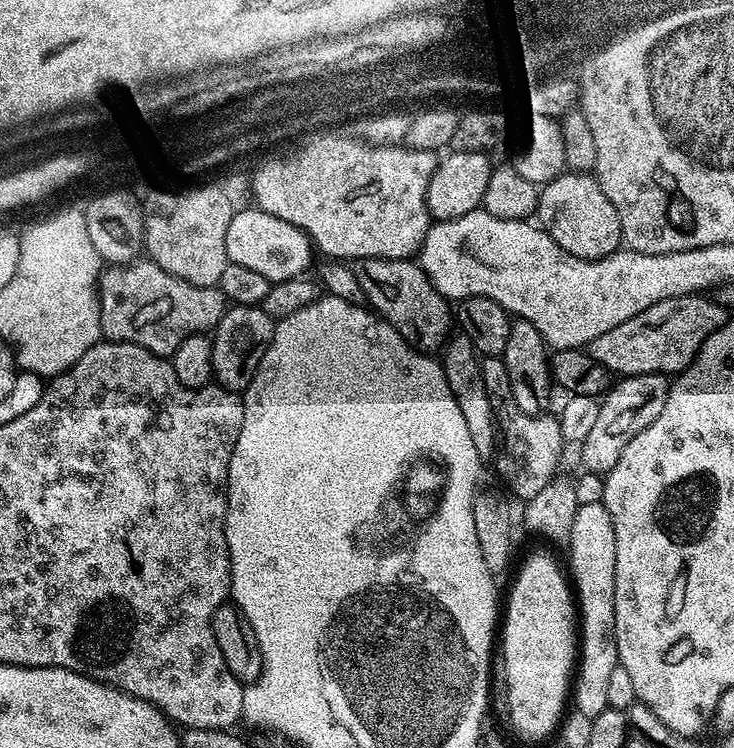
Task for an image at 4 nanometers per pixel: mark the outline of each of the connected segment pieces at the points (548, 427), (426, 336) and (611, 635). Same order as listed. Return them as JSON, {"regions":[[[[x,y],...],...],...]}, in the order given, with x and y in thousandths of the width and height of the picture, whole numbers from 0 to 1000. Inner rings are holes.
{"regions":[[[[658,477],[654,489],[668,543],[674,547],[674,571],[678,574],[678,592],[674,595],[673,606],[676,631],[687,640],[688,650],[693,652],[691,656],[699,664],[703,662],[708,671],[718,671],[759,635],[763,603],[771,599],[763,563],[752,553],[718,556],[704,548],[703,539],[698,536],[695,511],[691,505],[684,505],[683,477]]],[[[499,345],[484,349],[478,361],[488,381],[493,382],[505,416],[525,428],[533,439],[542,441],[550,455],[565,457],[578,468],[594,468],[606,459],[613,444],[610,437],[617,437],[619,433],[613,412],[610,417],[612,402],[586,377],[586,372],[572,360],[565,346]]],[[[822,671],[792,672],[782,687],[782,703],[777,703],[771,733],[774,754],[779,758],[777,775],[782,782],[782,802],[787,809],[787,886],[782,893],[782,918],[777,930],[782,937],[783,951],[811,960],[830,947],[826,933],[828,908],[842,885],[837,837],[839,726],[837,698]]]]}

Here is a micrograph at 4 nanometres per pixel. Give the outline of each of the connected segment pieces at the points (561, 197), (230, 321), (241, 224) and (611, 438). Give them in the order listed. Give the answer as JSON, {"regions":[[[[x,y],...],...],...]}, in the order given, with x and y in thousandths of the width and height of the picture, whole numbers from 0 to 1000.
{"regions":[[[[774,227],[740,247],[729,287],[736,289],[734,303],[755,318],[766,334],[794,348],[817,348],[846,330],[842,281],[837,281],[837,271],[826,265],[826,259],[820,259],[820,249],[811,234],[801,230]]],[[[320,406],[309,410],[287,448],[287,484],[298,509],[320,524],[330,524],[343,508],[366,457],[372,452],[376,430],[356,408]]],[[[347,275],[332,278],[328,283],[327,279],[317,282],[313,303],[308,306],[308,340],[312,349],[358,366],[372,380],[414,369],[425,348],[425,337],[428,328],[409,299],[384,297],[380,286],[360,283]]],[[[903,497],[841,507],[822,525],[816,536],[817,547],[811,568],[805,571],[804,580],[798,583],[796,591],[789,595],[792,618],[807,631],[817,631],[816,634],[830,631],[842,618],[842,612],[847,612],[847,602],[853,602],[853,591],[858,591],[864,580],[880,575],[880,570],[886,570],[886,564],[891,564],[891,559],[902,553],[902,543],[907,543],[911,517],[911,504]]]]}

